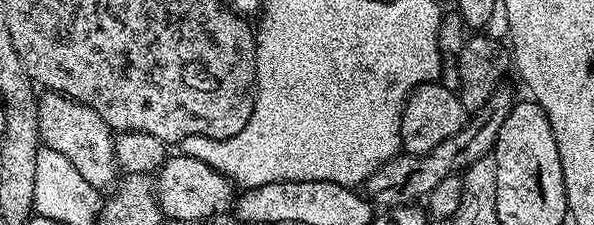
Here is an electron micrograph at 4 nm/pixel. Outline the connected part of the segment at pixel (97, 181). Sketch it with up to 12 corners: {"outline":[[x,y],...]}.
{"outline":[[41,93],[41,143],[86,184],[117,181],[114,131],[94,108]]}

